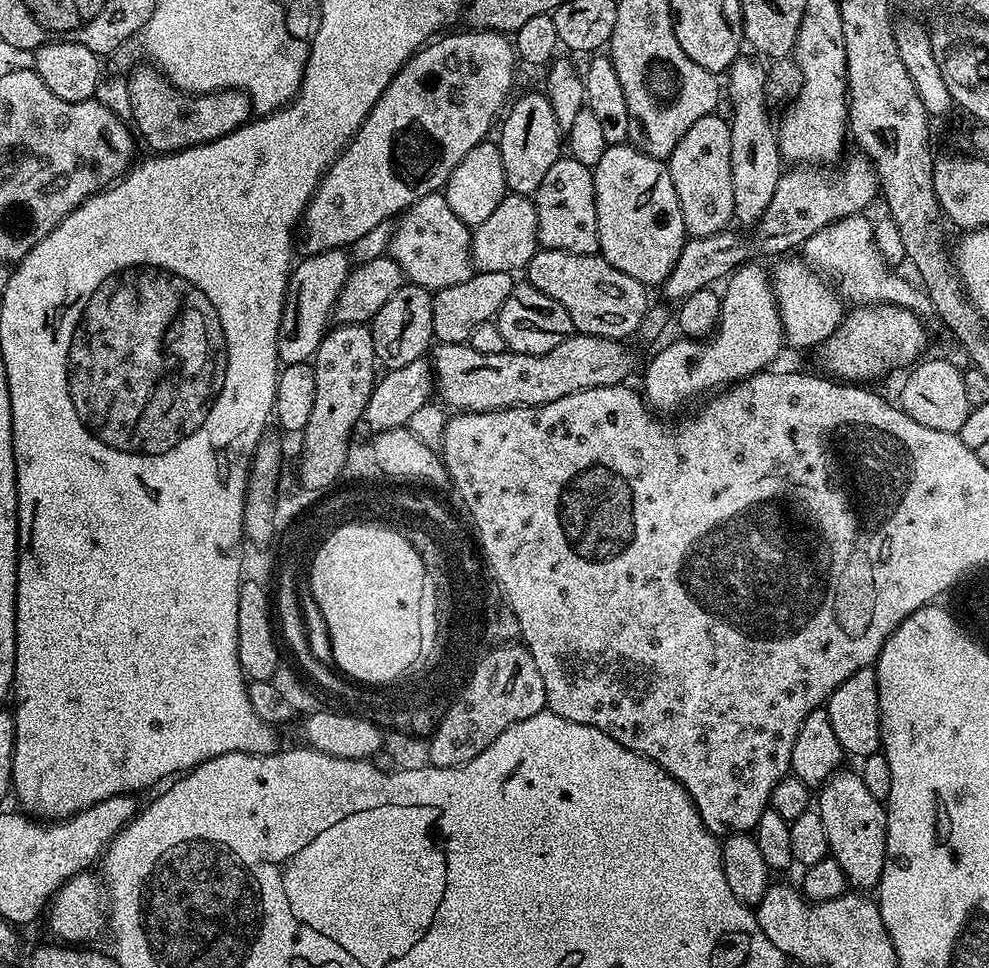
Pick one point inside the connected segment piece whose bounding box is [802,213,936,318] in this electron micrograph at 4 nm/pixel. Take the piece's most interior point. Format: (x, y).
(845, 251)

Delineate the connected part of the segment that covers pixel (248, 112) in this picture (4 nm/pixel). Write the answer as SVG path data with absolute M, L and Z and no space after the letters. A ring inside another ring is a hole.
M159 71L136 72L127 77L130 90L131 119L136 120L134 128L144 135L146 143L156 154L165 152L181 152L184 148L192 148L196 144L205 144L211 140L230 134L235 128L241 128L249 123L253 115L252 103L244 92L234 88L225 88L222 92L206 92L196 94L184 109L176 109L177 89ZM140 131L140 132L139 132Z

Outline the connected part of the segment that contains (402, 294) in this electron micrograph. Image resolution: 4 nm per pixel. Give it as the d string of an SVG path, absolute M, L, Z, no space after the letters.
M406 282L387 300L386 306L382 306L382 310L378 310L376 317L370 321L374 338L374 354L385 369L410 366L410 362L425 359L426 353L433 347L434 310L432 309L432 297L433 293L429 289Z

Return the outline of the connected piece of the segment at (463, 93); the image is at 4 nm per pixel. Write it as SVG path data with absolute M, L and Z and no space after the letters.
M484 29L467 31L444 38L439 37L426 44L404 64L402 70L390 82L390 86L386 86L382 98L378 98L378 102L374 102L370 114L362 122L360 129L352 135L352 139L344 145L339 155L333 159L331 167L324 173L324 177L320 179L320 184L316 187L315 194L312 195L310 202L306 206L304 215L298 225L298 244L299 247L301 244L305 248L303 250L305 253L325 252L335 248L347 249L354 242L358 242L358 238L362 238L362 234L367 234L369 230L374 230L374 226L399 217L401 213L411 208L414 202L418 202L418 198L426 198L426 194L441 191L444 183L450 178L454 166L458 166L458 162L462 162L462 158L466 158L466 154L470 154L470 150L474 150L474 146L478 146L484 140L489 139L490 133L488 131L491 130L492 123L494 123L494 128L497 121L501 119L510 97L513 95L512 83L516 80L514 70L516 64L518 65L518 58L515 54L515 47L507 35Z

